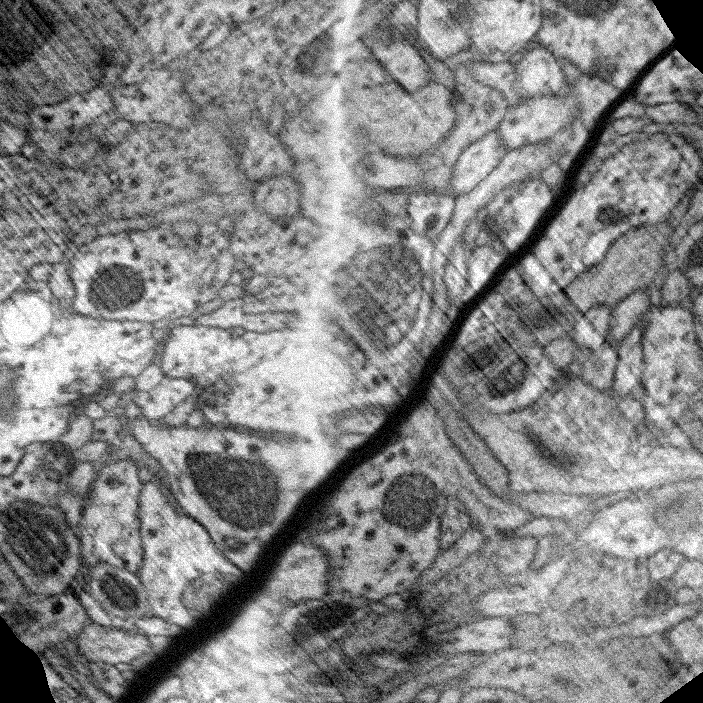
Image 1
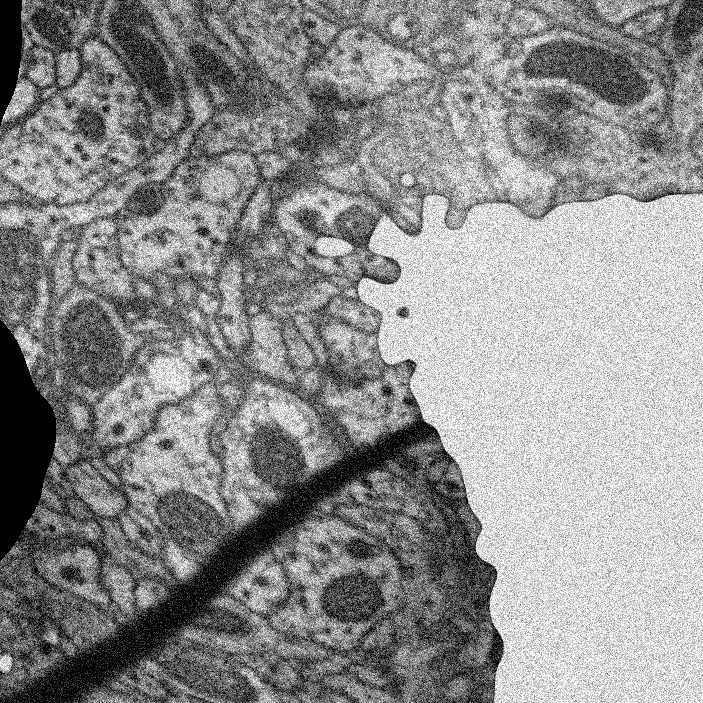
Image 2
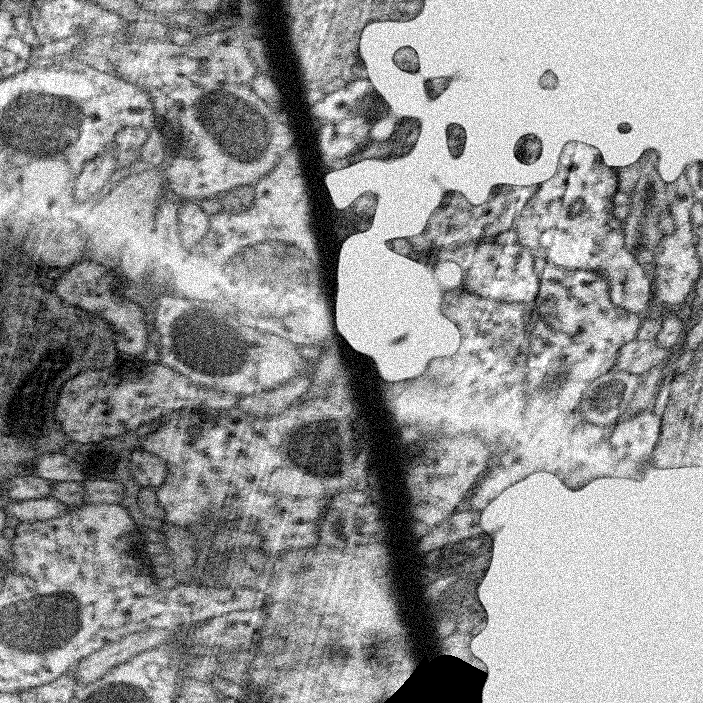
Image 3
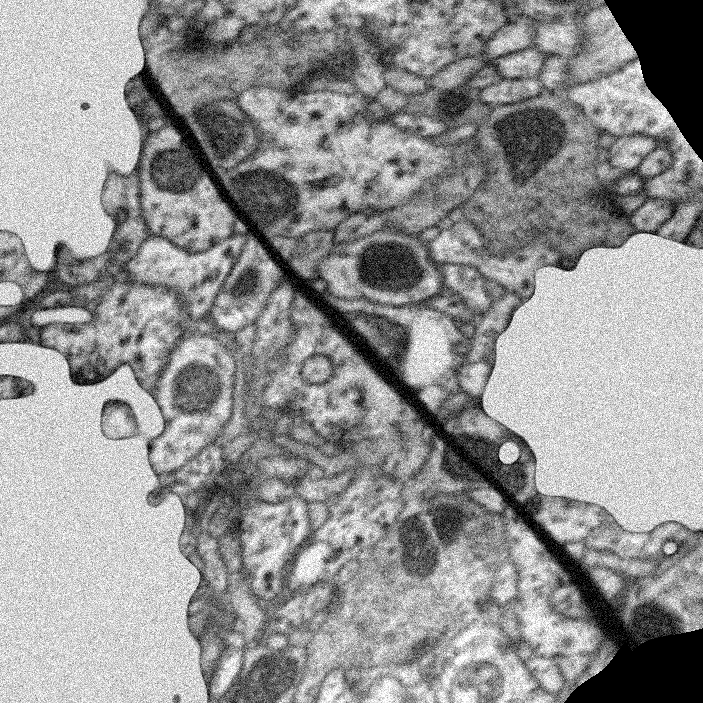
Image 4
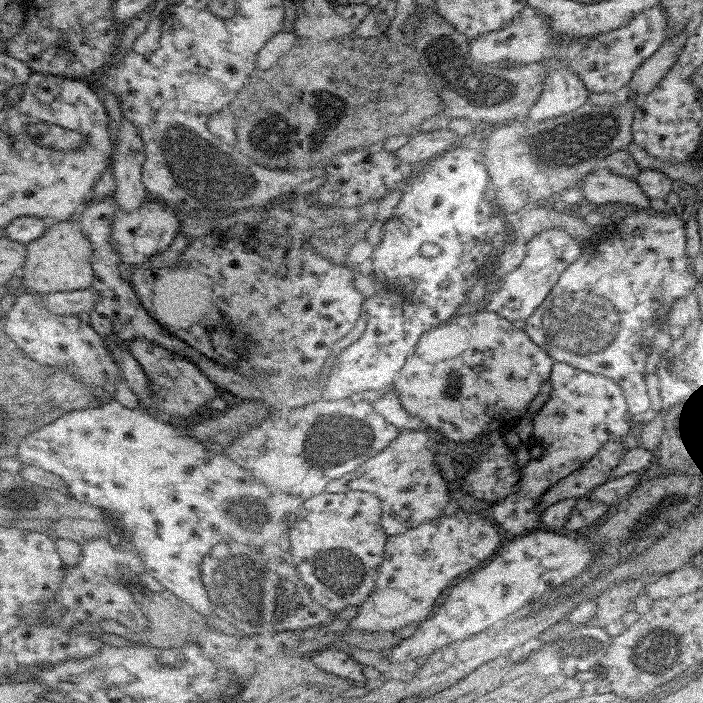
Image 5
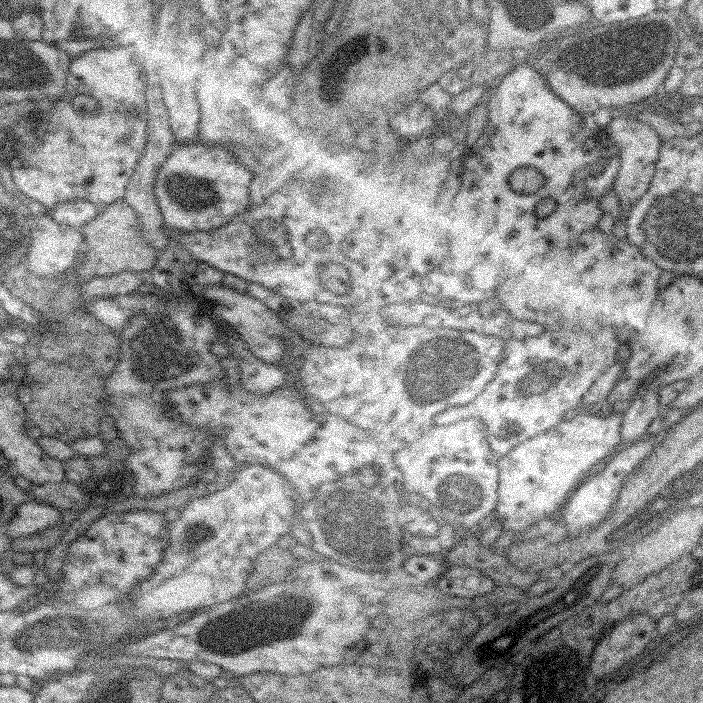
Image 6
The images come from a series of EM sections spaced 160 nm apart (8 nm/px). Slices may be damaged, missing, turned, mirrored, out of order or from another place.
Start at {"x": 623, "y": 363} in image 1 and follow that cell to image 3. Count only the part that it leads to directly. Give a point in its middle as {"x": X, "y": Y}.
{"x": 45, "y": 509}

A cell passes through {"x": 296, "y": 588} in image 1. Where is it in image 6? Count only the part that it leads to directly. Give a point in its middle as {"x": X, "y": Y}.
{"x": 535, "y": 479}

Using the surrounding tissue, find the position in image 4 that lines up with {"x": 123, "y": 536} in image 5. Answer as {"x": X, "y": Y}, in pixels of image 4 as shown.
{"x": 360, "y": 111}

